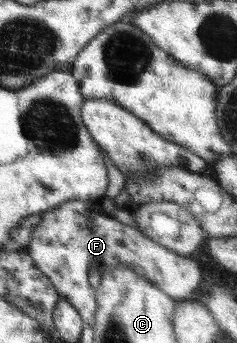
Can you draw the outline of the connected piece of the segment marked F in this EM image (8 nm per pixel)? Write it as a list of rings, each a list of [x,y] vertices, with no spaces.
[[[69,200],[54,210],[41,213],[41,222],[33,229],[28,245],[29,256],[55,286],[59,297],[65,296],[83,320],[95,327],[96,290],[89,284],[89,271],[113,271],[117,267],[133,269],[163,293],[175,299],[189,297],[201,287],[201,269],[189,257],[175,255],[131,225],[97,213],[92,201]]]

